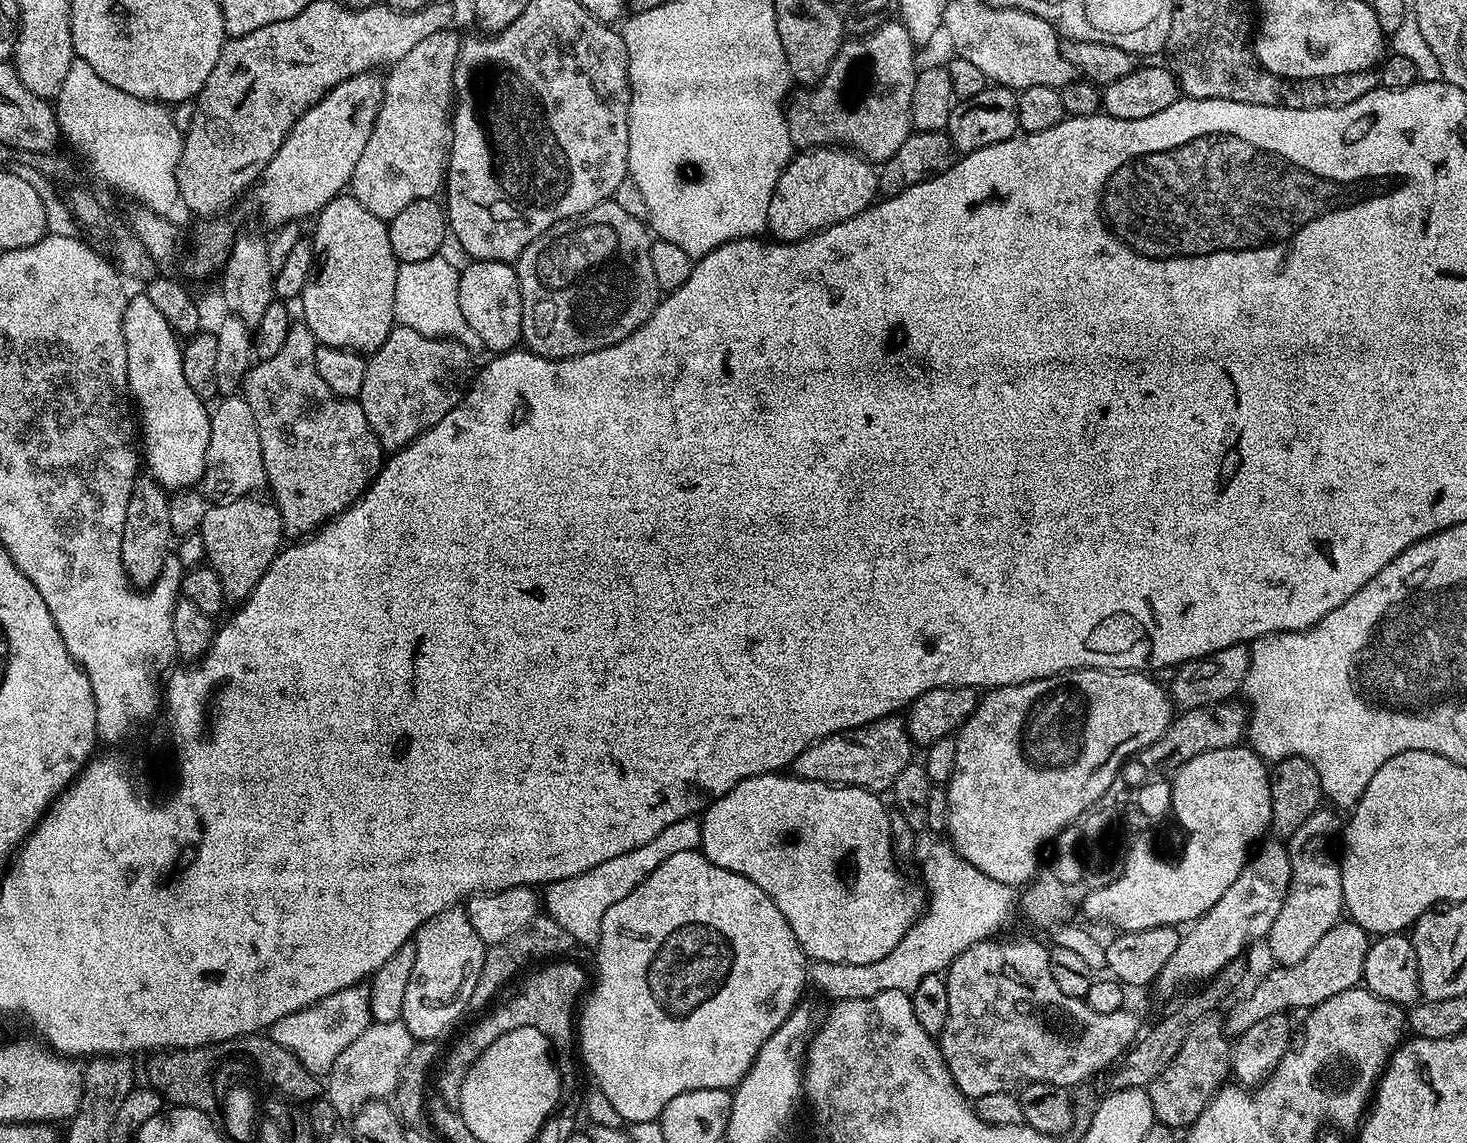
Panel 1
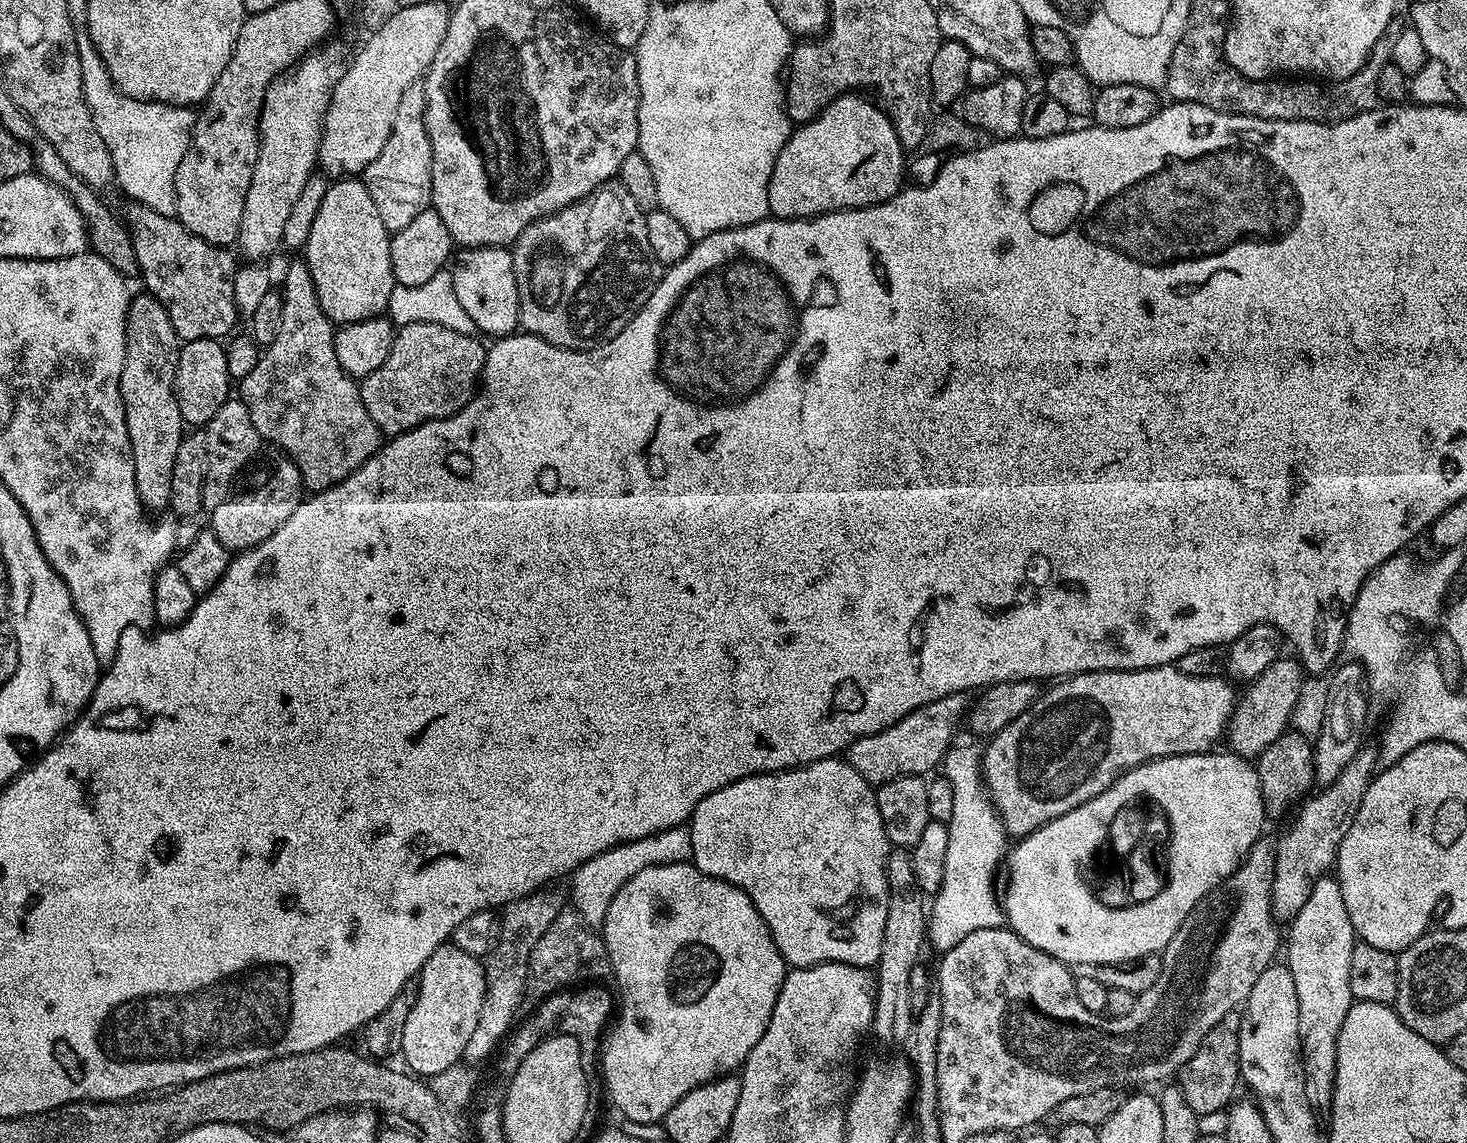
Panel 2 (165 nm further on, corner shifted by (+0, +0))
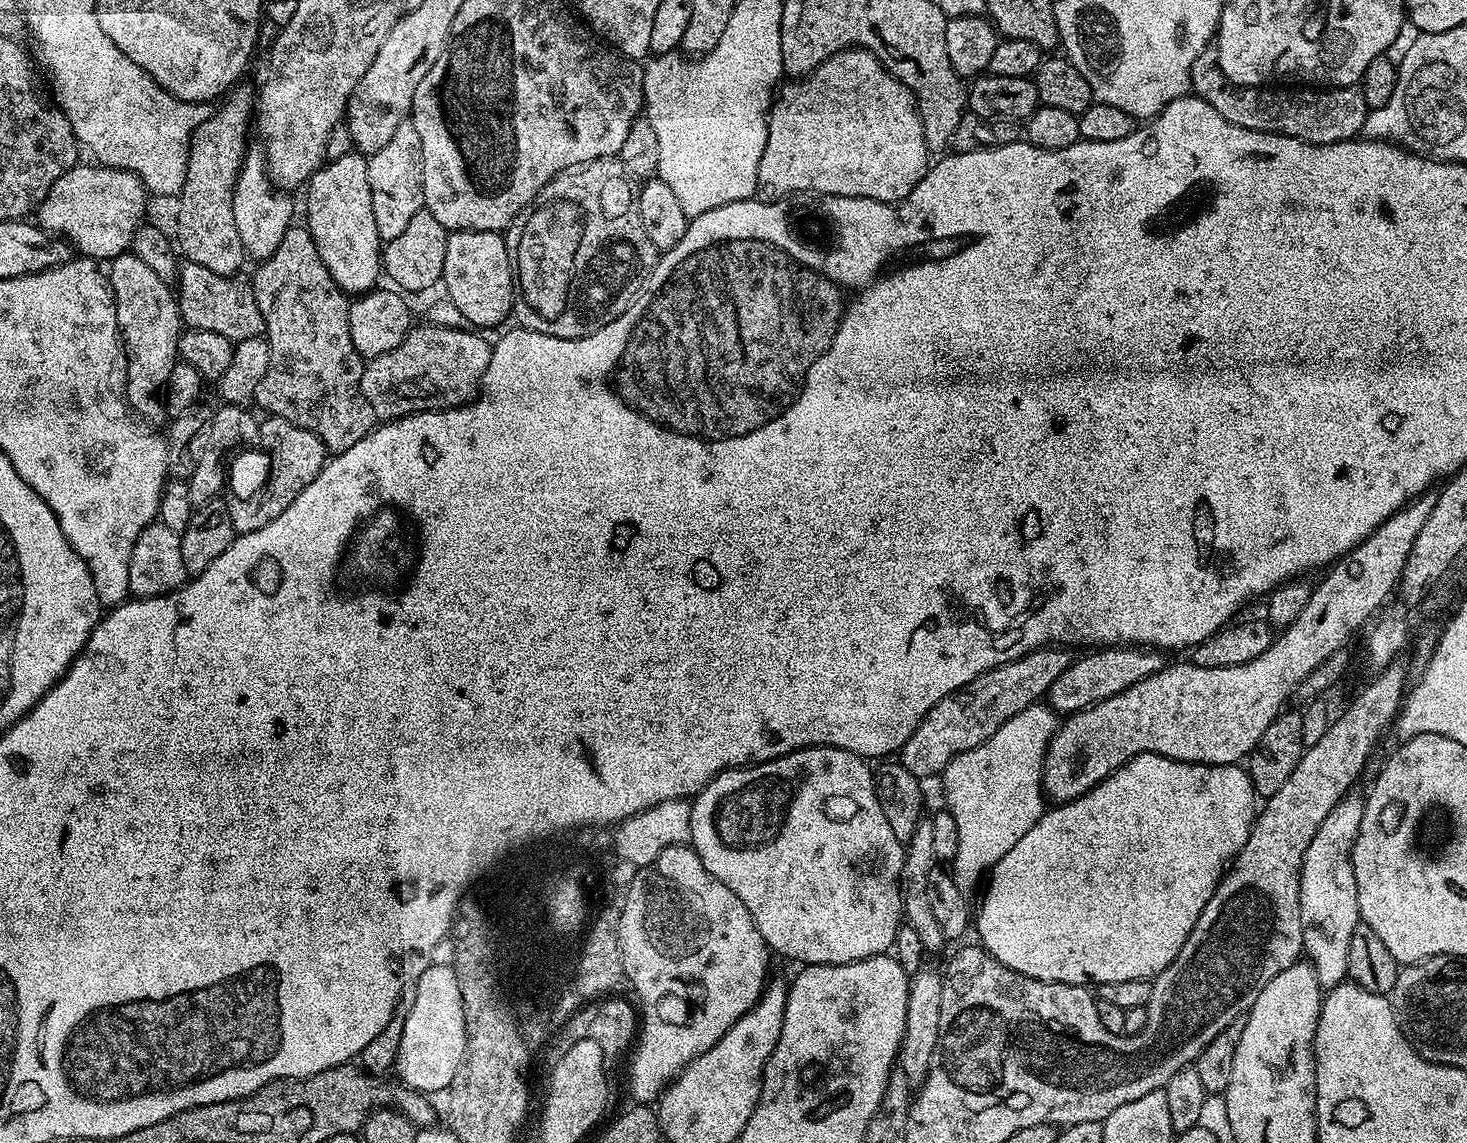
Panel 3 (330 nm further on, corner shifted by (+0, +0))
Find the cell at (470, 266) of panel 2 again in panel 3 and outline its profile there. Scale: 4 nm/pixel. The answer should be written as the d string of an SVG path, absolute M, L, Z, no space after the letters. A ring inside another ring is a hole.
M466 230L449 235L446 242L446 266L442 288L445 288L447 299L462 310L462 315L468 319L469 325L476 330L492 328L503 322L514 312L514 277L512 275L512 260L508 256L508 241L499 232L483 232L482 230Z

